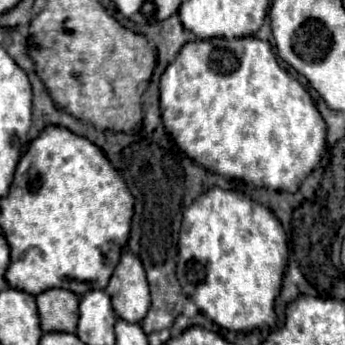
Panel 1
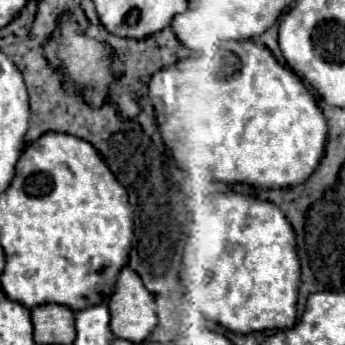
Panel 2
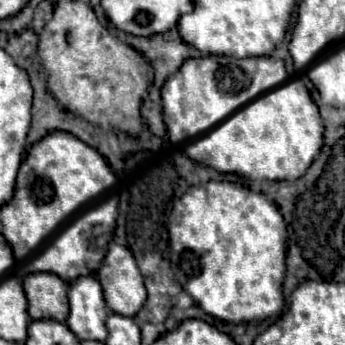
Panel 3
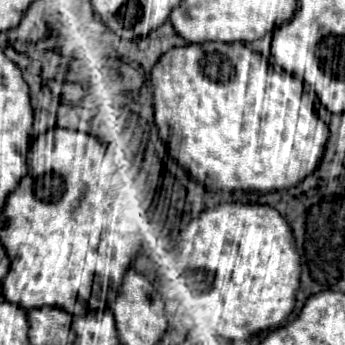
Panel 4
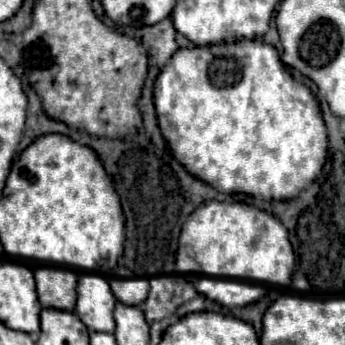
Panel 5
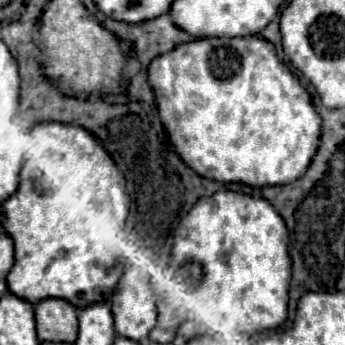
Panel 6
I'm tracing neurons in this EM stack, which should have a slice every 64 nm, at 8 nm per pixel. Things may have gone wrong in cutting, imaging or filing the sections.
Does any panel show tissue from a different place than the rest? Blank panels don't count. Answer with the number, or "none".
none

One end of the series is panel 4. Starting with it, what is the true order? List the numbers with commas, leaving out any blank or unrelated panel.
4, 2, 6, 3, 1, 5

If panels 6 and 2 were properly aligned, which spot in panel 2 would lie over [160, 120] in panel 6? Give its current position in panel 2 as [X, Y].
[161, 136]

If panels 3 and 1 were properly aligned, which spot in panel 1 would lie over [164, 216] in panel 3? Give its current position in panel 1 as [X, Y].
[176, 228]

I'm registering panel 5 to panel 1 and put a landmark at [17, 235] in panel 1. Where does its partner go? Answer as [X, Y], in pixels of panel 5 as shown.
[12, 244]

